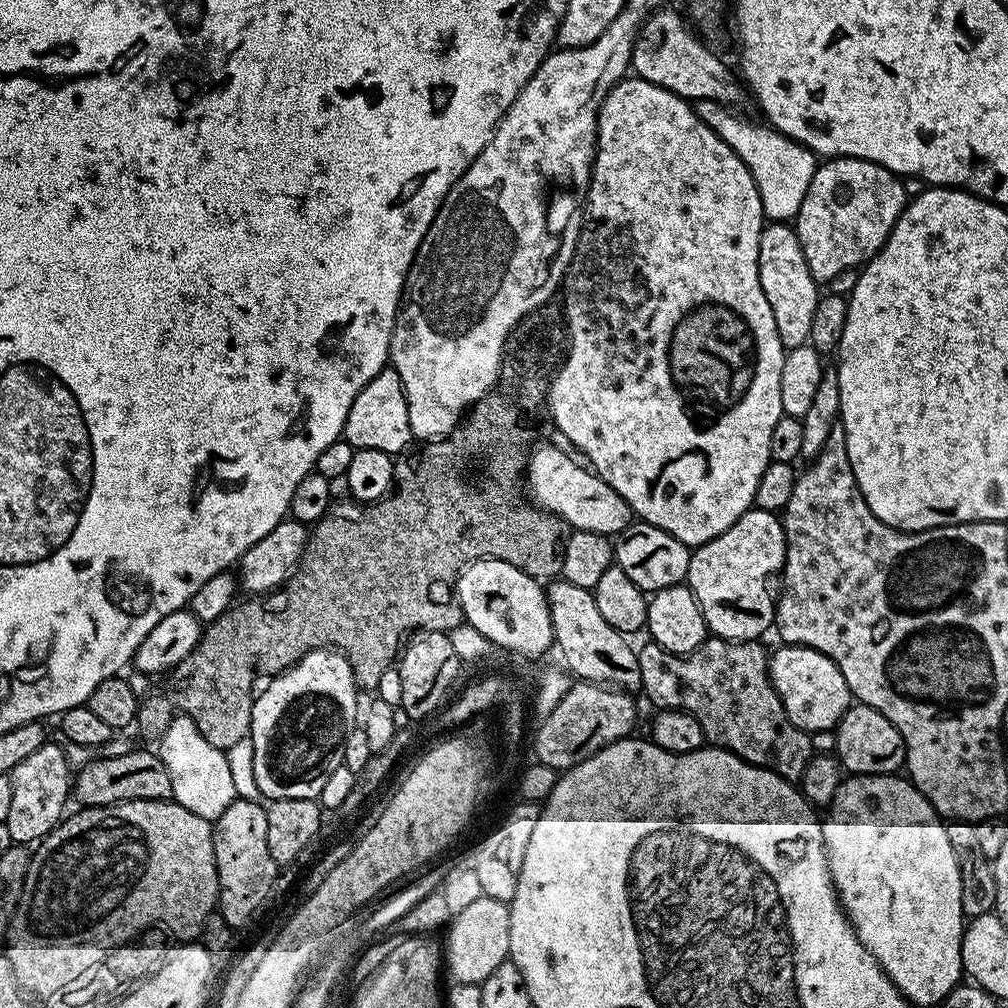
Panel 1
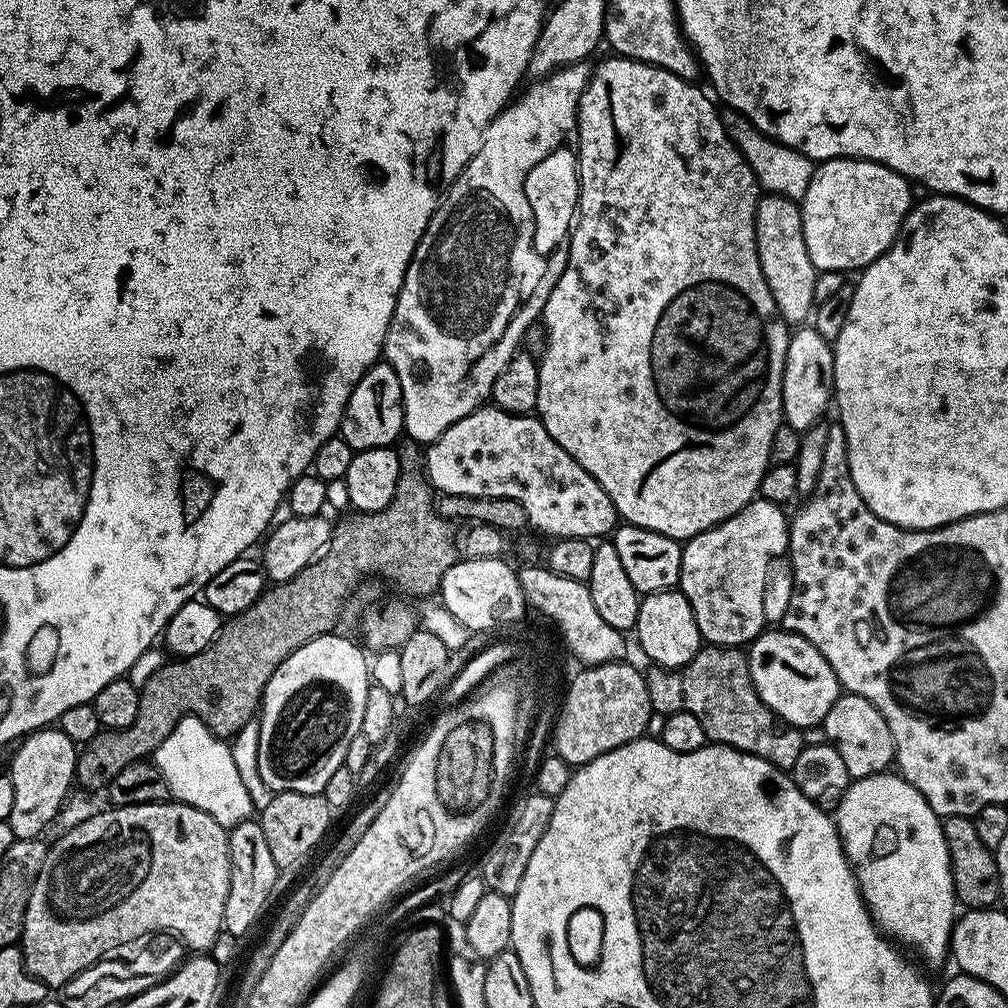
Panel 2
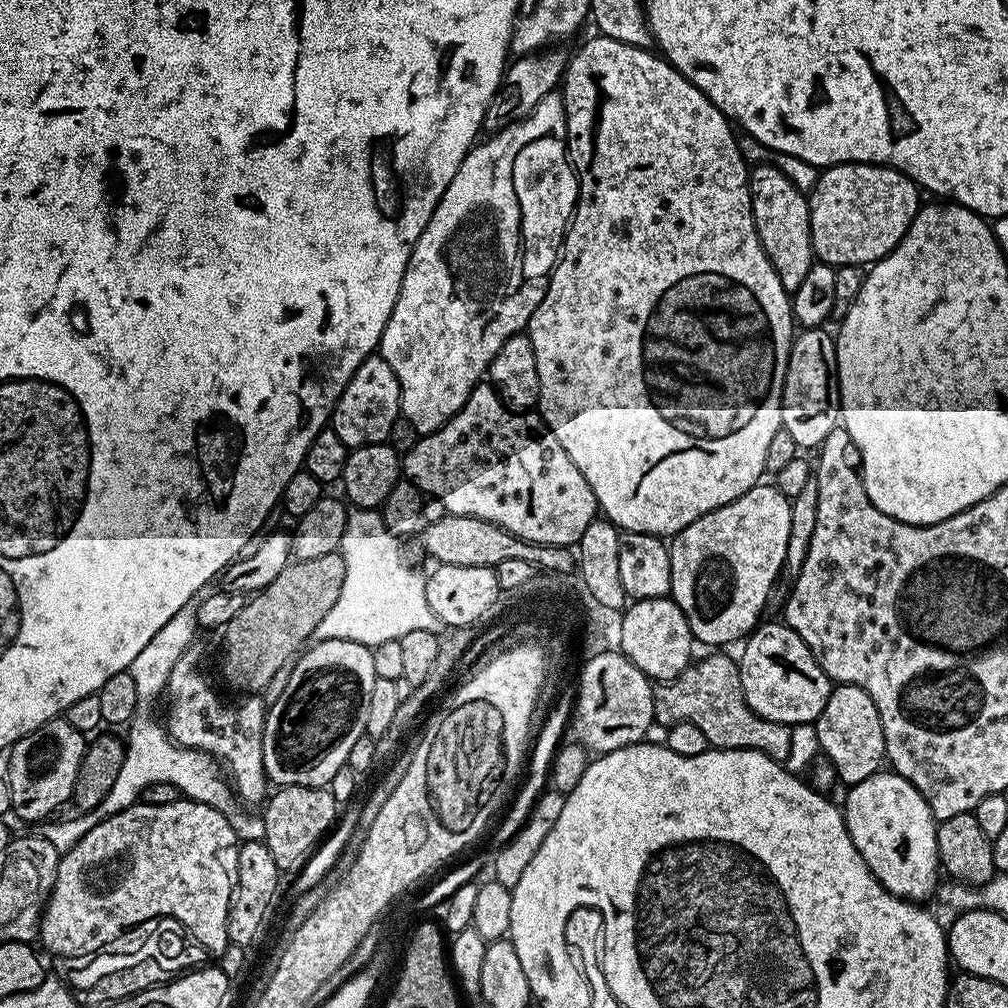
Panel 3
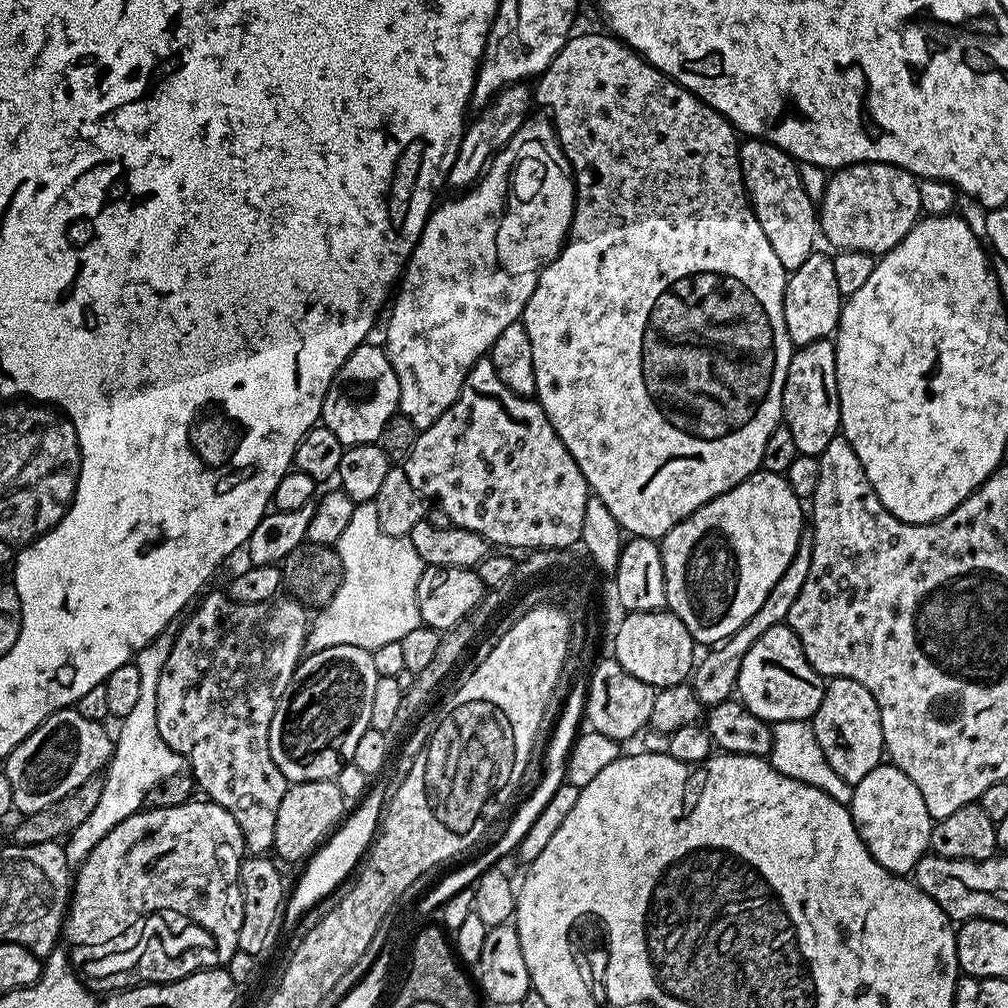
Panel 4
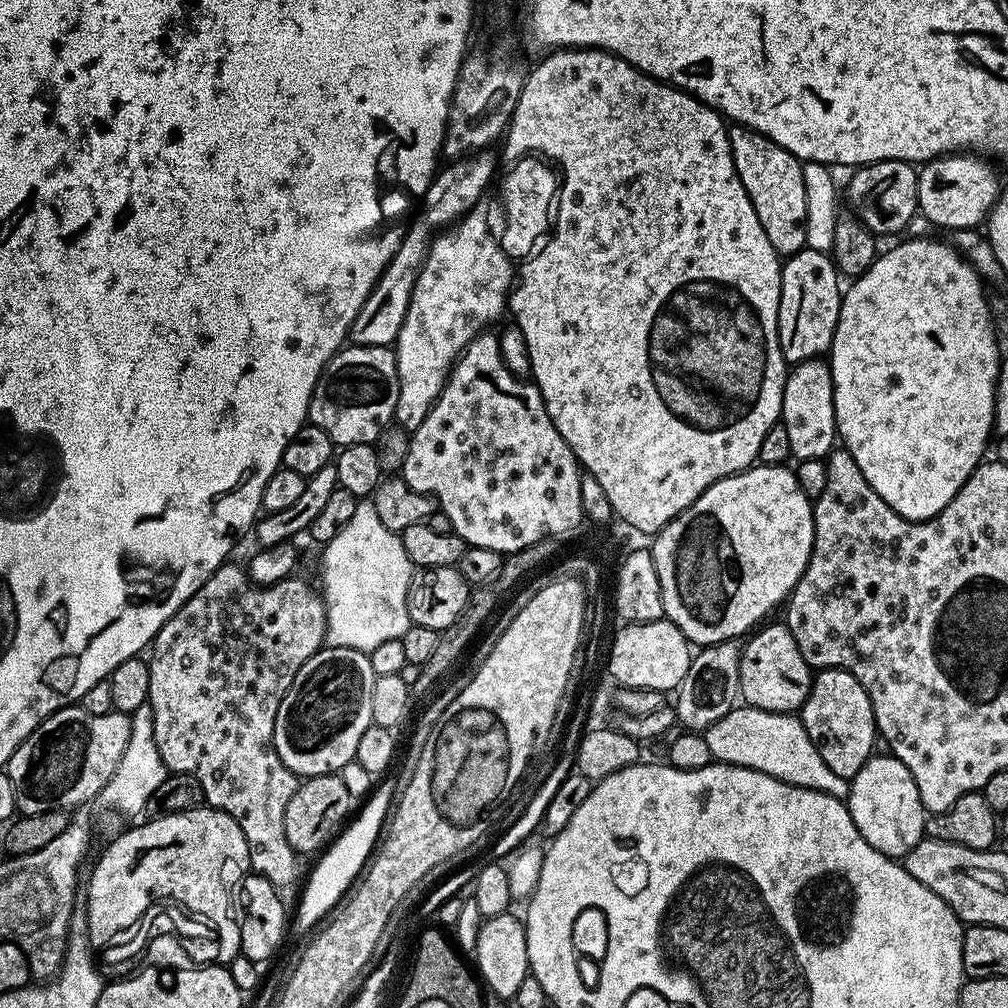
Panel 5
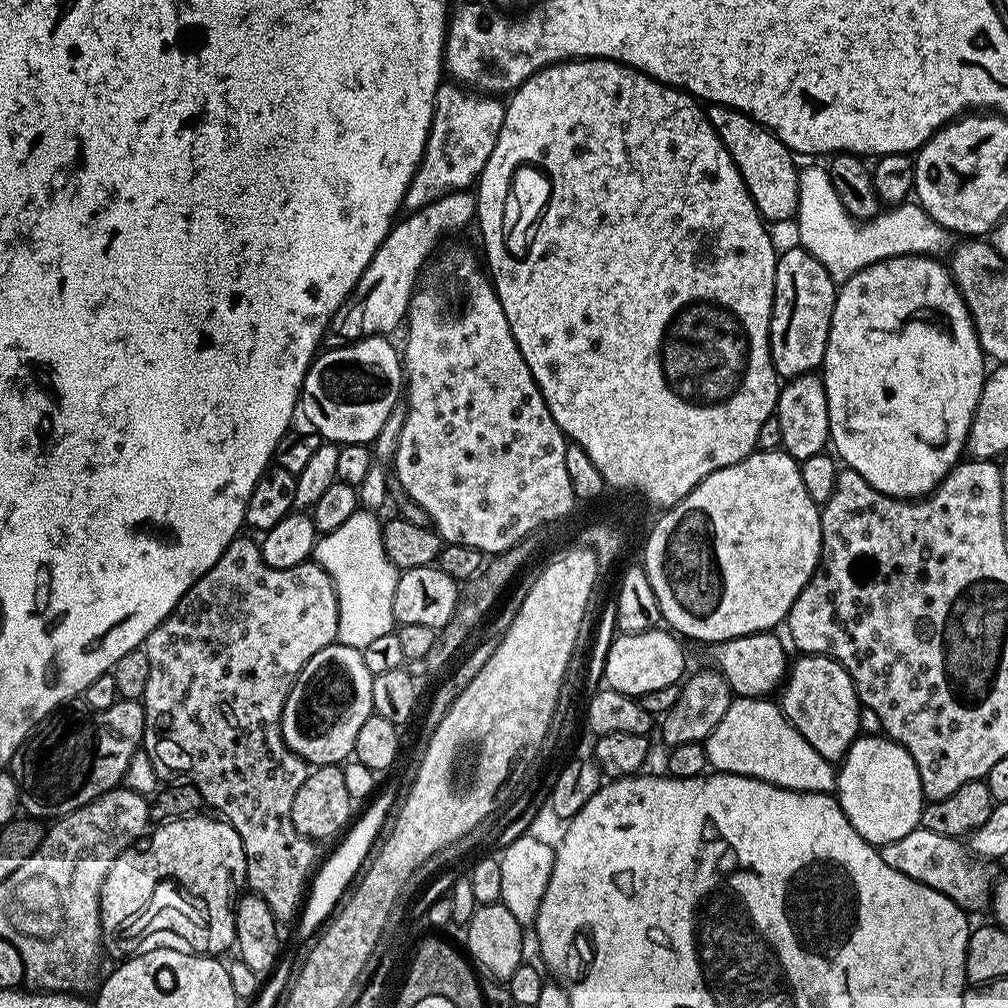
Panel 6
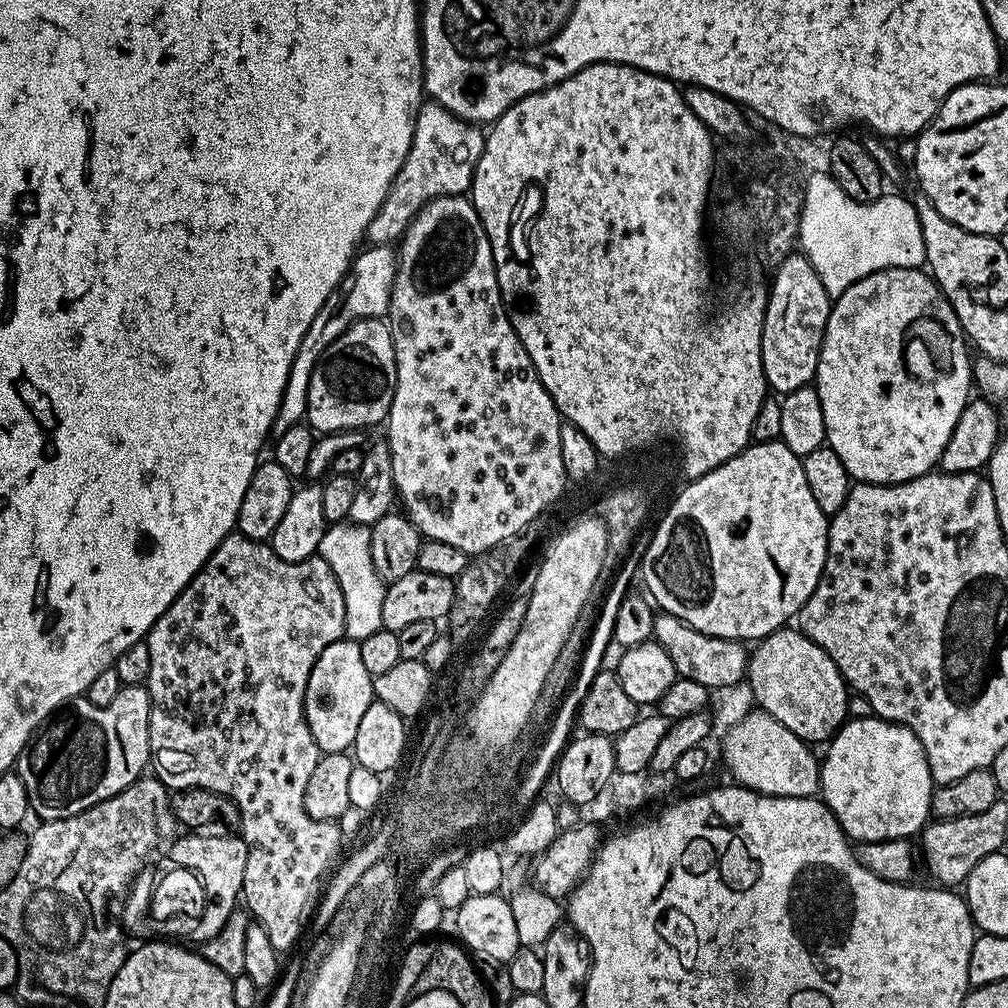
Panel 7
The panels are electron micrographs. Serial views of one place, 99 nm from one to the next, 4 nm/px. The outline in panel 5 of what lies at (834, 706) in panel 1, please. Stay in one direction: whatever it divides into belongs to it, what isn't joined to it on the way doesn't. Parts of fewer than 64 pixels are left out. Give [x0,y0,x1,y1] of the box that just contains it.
[740,623,813,713]

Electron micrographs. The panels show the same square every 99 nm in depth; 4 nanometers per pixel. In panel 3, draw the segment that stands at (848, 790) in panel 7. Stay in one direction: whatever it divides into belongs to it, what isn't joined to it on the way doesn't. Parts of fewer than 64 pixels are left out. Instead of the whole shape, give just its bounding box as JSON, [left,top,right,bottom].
[842,770,942,902]

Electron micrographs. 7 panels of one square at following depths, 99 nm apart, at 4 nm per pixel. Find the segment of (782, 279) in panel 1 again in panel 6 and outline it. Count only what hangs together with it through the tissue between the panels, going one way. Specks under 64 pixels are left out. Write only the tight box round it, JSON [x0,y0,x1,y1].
[706,104,798,221]

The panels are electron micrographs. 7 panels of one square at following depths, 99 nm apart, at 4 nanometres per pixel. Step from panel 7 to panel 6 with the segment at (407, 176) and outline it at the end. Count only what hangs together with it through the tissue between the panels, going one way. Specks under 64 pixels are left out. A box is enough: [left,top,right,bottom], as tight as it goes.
[403,82,505,212]

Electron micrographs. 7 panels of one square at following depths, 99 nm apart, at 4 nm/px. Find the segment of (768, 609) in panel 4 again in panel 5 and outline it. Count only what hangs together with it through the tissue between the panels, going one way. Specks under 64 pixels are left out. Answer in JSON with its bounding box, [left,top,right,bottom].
[675,639,742,733]

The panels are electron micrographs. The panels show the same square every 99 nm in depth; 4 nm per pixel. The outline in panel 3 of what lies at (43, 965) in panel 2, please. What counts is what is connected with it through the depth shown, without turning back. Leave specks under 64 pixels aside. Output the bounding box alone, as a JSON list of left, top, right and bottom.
[39,798,240,958]

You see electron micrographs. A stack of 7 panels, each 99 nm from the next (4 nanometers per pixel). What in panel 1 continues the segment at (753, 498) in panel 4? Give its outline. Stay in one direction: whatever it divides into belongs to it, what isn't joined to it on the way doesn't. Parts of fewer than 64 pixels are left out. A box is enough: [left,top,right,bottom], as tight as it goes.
[686,507,784,640]

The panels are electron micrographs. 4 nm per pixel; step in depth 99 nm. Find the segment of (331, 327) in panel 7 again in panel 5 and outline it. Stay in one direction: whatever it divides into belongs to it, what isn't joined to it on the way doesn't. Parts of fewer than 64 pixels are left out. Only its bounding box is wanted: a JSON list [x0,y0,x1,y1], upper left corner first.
[348,148,496,348]

